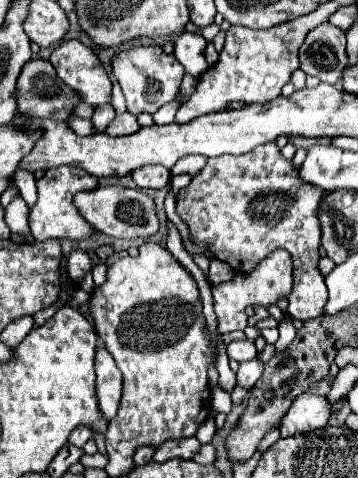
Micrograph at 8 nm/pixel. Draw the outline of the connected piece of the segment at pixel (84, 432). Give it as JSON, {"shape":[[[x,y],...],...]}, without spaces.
{"shape":[[[78,425],[72,433],[70,433],[70,439],[68,443],[70,445],[76,445],[76,447],[84,447],[84,443],[92,437],[92,427],[88,425]]]}

